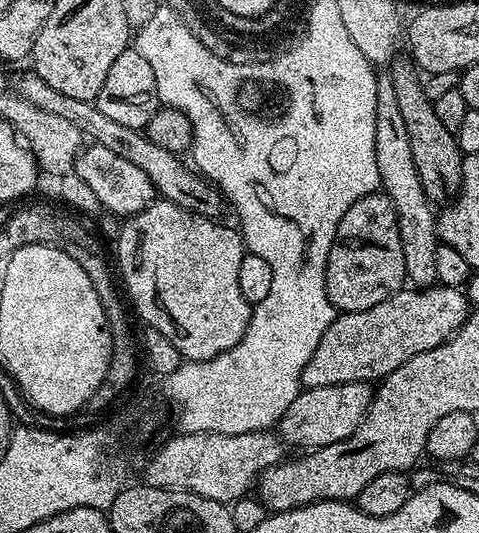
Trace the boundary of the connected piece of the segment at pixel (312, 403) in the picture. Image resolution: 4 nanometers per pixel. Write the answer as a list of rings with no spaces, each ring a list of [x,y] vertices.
[[[349,382],[339,386],[312,386],[303,389],[296,396],[296,400],[288,404],[284,416],[278,422],[276,433],[290,448],[293,446],[317,448],[336,444],[352,436],[352,432],[360,428],[370,407],[371,397],[371,387],[365,382]]]

